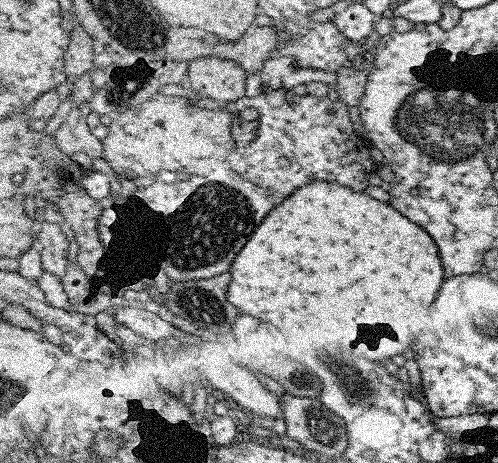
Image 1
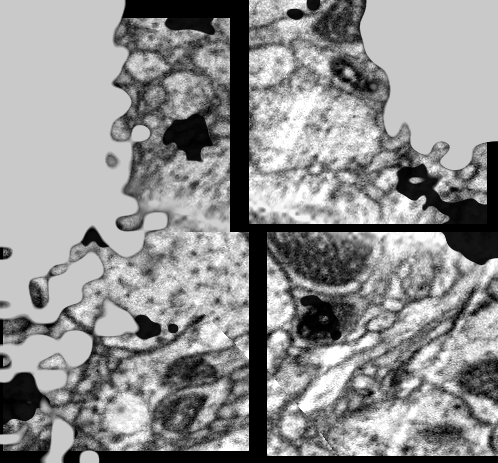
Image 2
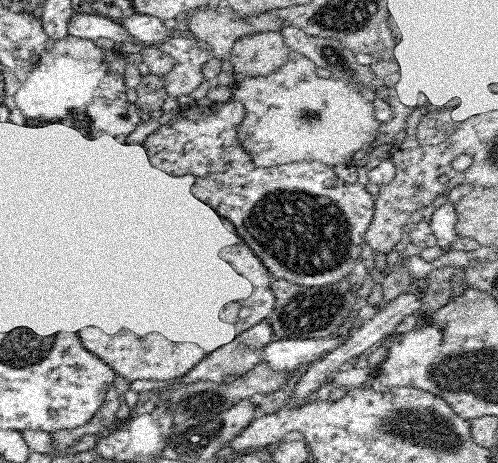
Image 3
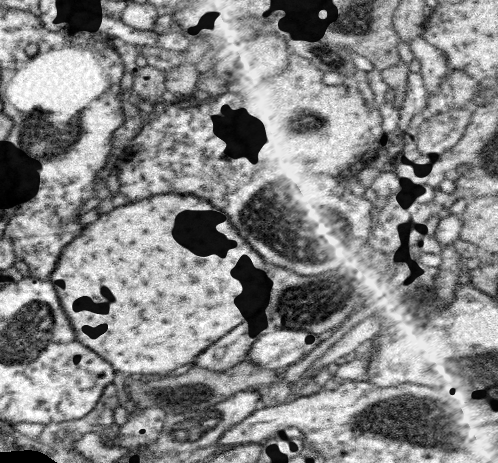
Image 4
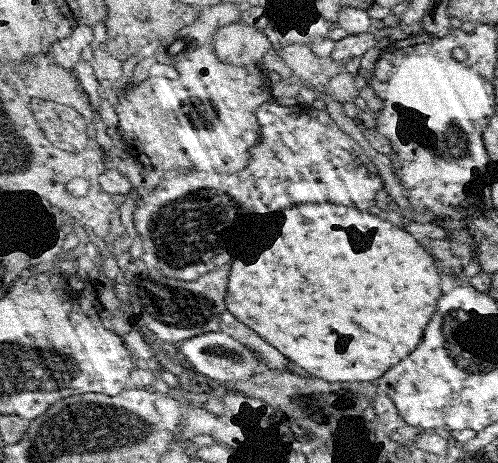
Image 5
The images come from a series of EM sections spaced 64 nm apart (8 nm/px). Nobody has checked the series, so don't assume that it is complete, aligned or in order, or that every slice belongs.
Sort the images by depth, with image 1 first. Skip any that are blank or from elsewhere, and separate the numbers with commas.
1, 2, 3, 4, 5

